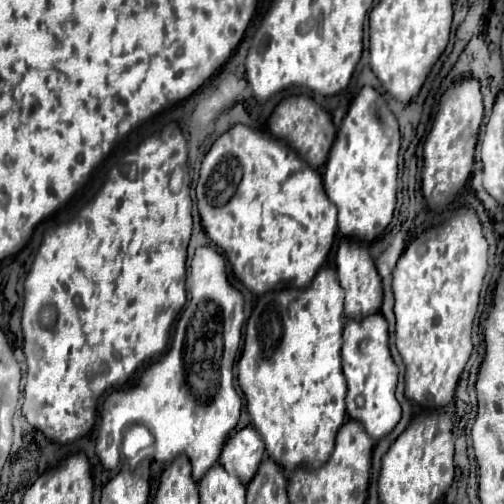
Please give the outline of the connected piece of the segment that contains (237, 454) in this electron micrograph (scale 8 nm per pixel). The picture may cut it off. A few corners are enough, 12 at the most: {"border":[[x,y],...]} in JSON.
{"border":[[253,426],[227,440],[219,462],[243,484],[255,476],[265,444]]}

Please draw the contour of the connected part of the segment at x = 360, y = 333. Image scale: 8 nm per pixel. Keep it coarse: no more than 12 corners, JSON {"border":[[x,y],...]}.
{"border":[[381,314],[345,322],[347,416],[377,442],[401,418]]}

